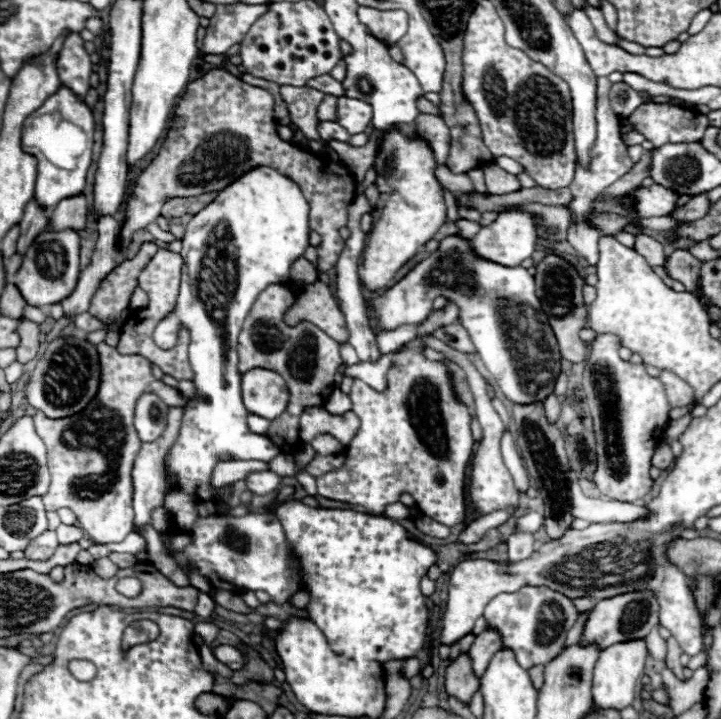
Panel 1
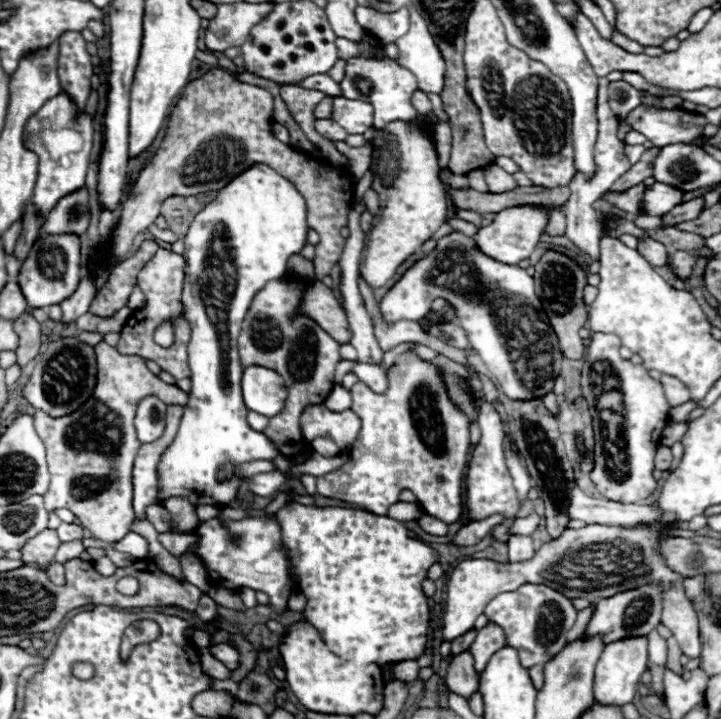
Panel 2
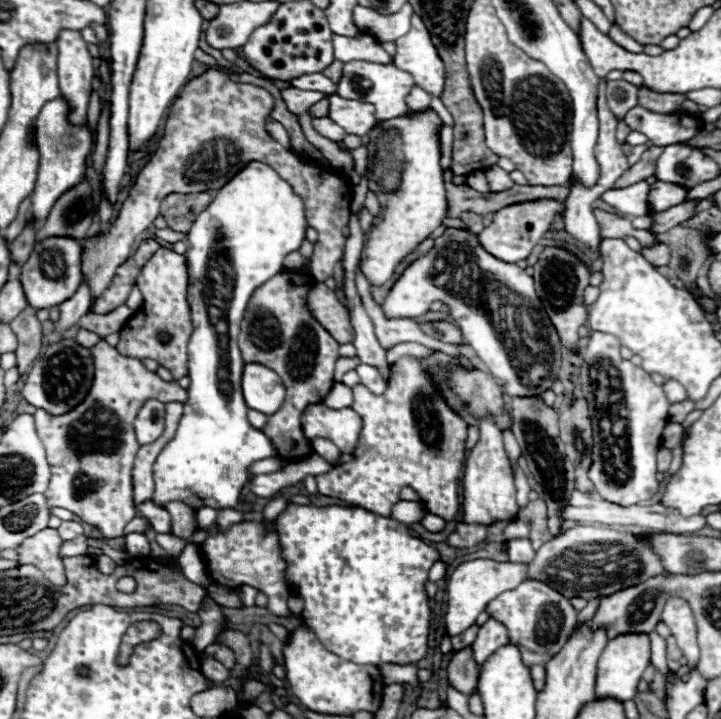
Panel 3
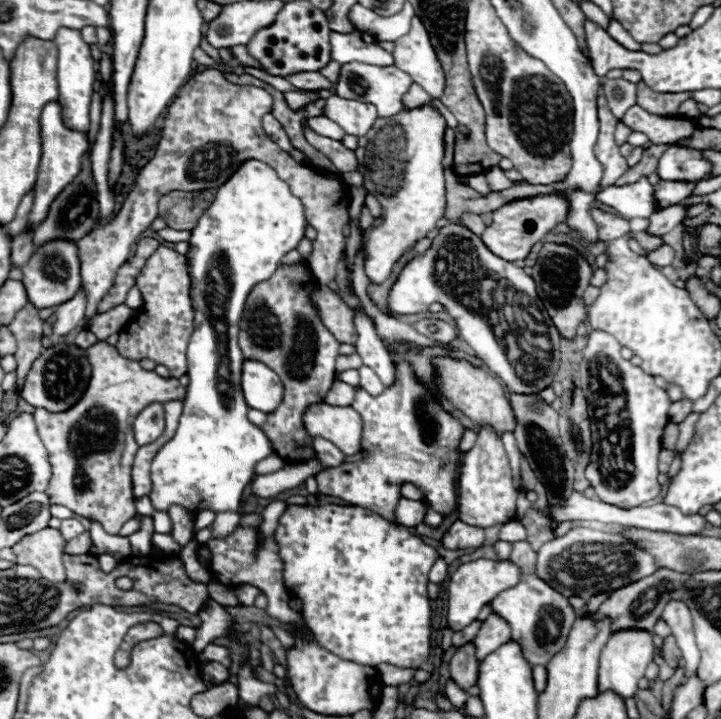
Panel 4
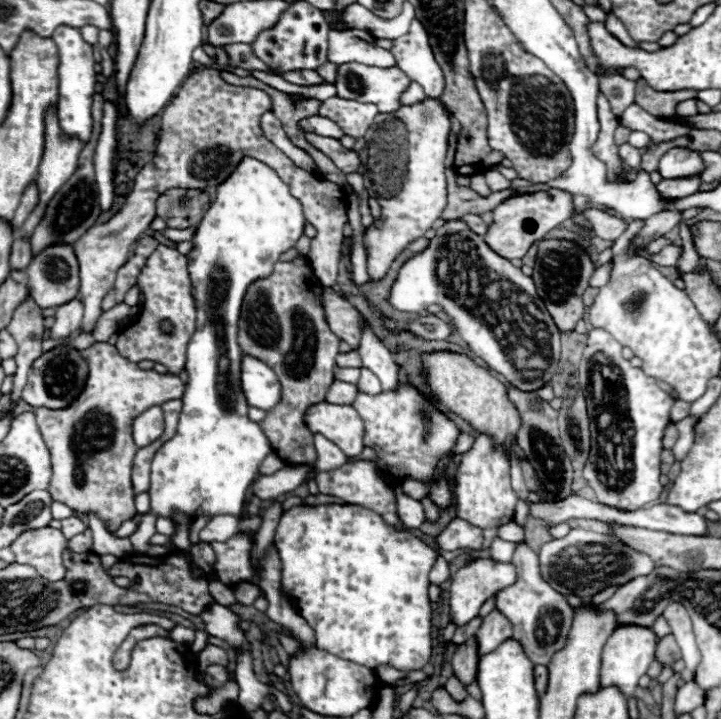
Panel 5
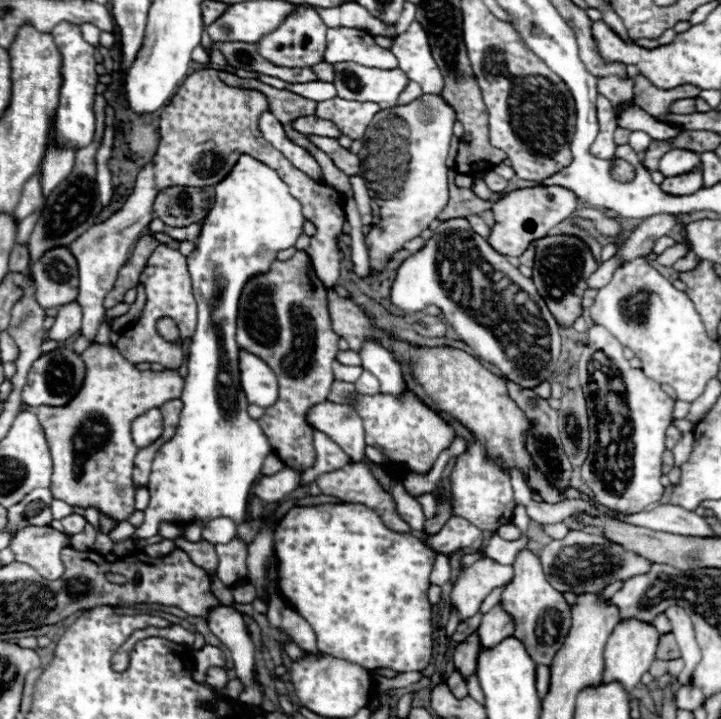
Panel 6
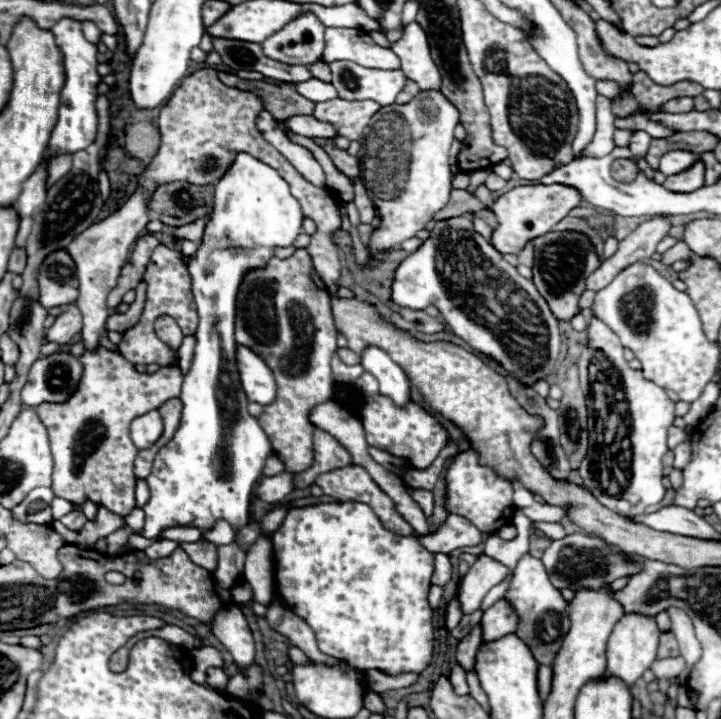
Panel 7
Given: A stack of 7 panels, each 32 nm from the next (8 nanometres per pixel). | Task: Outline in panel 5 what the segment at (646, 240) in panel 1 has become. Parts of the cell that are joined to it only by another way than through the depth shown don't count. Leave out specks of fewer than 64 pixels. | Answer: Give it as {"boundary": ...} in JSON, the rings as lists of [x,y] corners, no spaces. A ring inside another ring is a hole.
{"boundary":[[[666,246],[666,248],[662,248],[658,254],[652,254],[650,260],[652,260],[654,264],[666,266],[666,264],[674,264],[676,258],[680,258],[680,254],[682,254],[680,248],[676,248],[676,246]]]}

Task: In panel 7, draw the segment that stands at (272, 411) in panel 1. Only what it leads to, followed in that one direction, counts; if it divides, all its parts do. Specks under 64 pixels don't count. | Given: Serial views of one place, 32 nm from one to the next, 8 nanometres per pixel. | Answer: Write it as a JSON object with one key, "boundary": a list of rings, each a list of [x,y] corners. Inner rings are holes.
{"boundary":[[[238,346],[238,370],[242,388],[250,402],[256,402],[260,406],[268,406],[274,402],[276,378],[264,364],[264,360],[250,352],[246,346]]]}

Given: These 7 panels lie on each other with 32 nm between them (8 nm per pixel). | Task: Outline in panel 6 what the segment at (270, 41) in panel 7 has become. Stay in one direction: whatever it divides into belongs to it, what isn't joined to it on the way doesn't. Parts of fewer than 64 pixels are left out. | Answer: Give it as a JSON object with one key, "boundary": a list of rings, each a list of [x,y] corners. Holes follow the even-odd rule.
{"boundary":[[[296,4],[296,10],[286,16],[286,20],[274,30],[264,34],[258,42],[258,54],[274,66],[284,68],[312,68],[324,62],[326,52],[326,30],[328,26],[322,22],[320,14],[310,4]]]}

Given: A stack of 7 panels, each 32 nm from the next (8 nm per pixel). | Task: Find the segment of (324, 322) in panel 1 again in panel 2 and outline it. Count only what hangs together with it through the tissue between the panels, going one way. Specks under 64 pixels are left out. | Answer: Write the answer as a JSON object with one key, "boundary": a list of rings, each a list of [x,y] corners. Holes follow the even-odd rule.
{"boundary":[[[314,282],[312,286],[308,286],[300,302],[300,312],[306,314],[312,322],[316,322],[324,332],[328,332],[340,344],[350,342],[350,328],[344,310],[336,300],[334,292],[322,282]]]}

